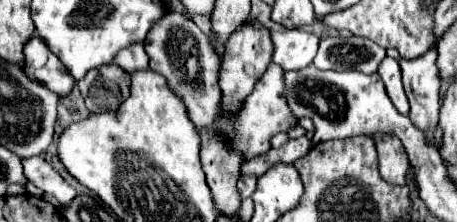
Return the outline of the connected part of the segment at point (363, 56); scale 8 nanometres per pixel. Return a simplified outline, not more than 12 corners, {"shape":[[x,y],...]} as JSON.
{"shape":[[325,37],[313,65],[375,73],[383,47],[363,37]]}

